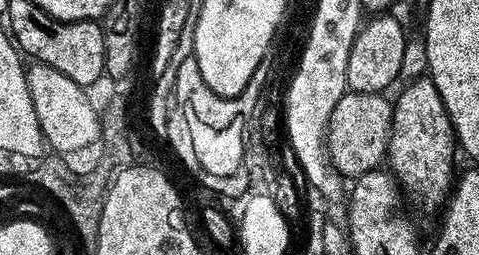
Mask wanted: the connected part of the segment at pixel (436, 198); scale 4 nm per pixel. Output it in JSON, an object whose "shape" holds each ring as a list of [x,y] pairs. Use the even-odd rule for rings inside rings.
{"shape":[[[422,74],[419,80],[403,86],[393,106],[390,141],[386,143],[389,171],[403,193],[426,196],[428,207],[441,209],[456,183],[456,137],[448,110],[440,98],[440,90],[436,90],[429,75]]]}

